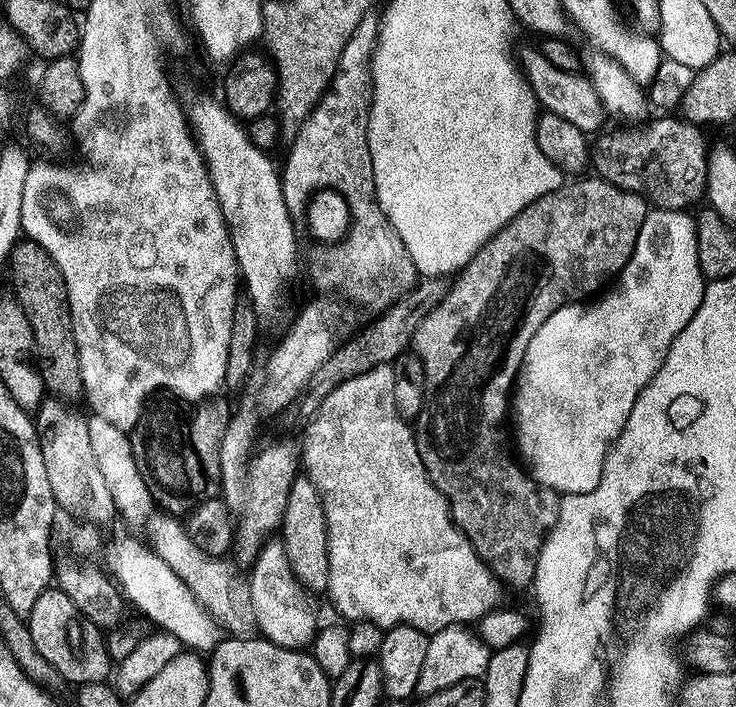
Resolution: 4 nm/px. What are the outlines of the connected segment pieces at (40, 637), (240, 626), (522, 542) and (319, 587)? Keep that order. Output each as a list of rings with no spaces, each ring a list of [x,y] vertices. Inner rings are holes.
[[[50,586],[40,595],[38,602],[34,602],[28,611],[26,623],[38,654],[42,654],[42,658],[46,658],[46,662],[50,662],[50,666],[54,666],[54,670],[58,670],[60,677],[69,685],[102,683],[109,679],[114,660],[112,664],[108,657],[108,648],[104,645],[105,633],[86,619],[58,586]]]
[[[171,514],[155,515],[147,521],[146,526],[150,528],[152,551],[162,558],[162,562],[166,562],[166,566],[170,566],[170,570],[174,570],[174,574],[178,574],[178,578],[182,578],[182,582],[186,582],[194,598],[198,598],[200,605],[221,629],[236,638],[251,637],[257,629],[245,573],[231,559],[206,556],[198,551],[190,542],[185,525]]]
[[[595,174],[589,176],[589,180],[576,178],[573,179],[576,180],[573,184],[571,182],[561,184],[558,190],[548,192],[542,198],[538,198],[530,206],[523,208],[511,222],[504,225],[503,228],[499,228],[460,269],[455,279],[449,283],[448,292],[445,296],[417,322],[417,329],[414,330],[410,345],[411,351],[415,352],[416,357],[422,362],[422,370],[424,371],[422,383],[426,397],[426,412],[427,415],[432,415],[433,448],[432,453],[427,453],[424,468],[428,471],[432,485],[448,500],[448,508],[452,511],[452,520],[459,526],[465,538],[472,543],[472,548],[480,555],[480,559],[488,565],[488,569],[494,573],[497,580],[505,585],[513,584],[516,588],[524,588],[527,584],[529,587],[535,581],[536,559],[540,556],[544,540],[550,535],[552,527],[556,524],[556,519],[560,513],[561,497],[551,488],[537,484],[518,463],[517,457],[510,447],[510,432],[509,429],[508,432],[504,429],[504,419],[507,416],[509,419],[510,416],[510,393],[513,391],[516,377],[520,374],[520,367],[524,365],[524,355],[530,346],[530,338],[534,338],[538,326],[542,326],[542,322],[546,322],[546,318],[550,318],[550,314],[554,314],[565,304],[583,301],[585,298],[599,293],[605,287],[603,284],[608,279],[611,281],[613,278],[619,277],[620,272],[626,266],[626,262],[632,257],[632,251],[638,242],[638,230],[642,230],[642,222],[650,210],[648,201],[643,200],[638,194],[622,190],[618,186],[600,179]]]
[[[306,474],[297,475],[286,500],[286,510],[278,529],[282,537],[287,561],[294,572],[294,578],[309,594],[327,593],[330,582],[330,550],[328,549],[328,523],[326,510],[318,486]]]

